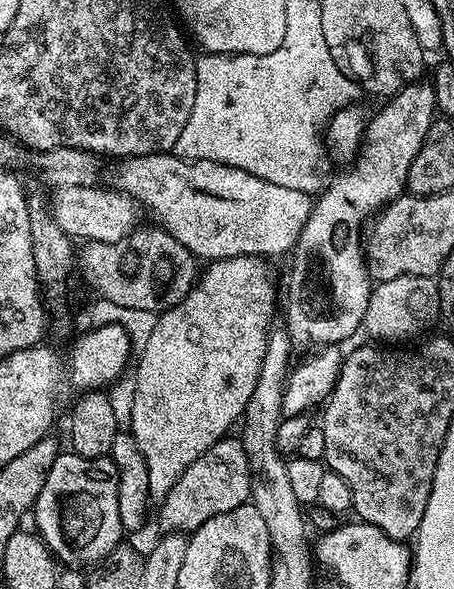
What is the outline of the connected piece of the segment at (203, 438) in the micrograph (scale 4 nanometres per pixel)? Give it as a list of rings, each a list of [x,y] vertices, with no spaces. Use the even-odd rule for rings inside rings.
[[[238,255],[206,264],[195,280],[195,286],[178,305],[162,312],[145,347],[134,364],[132,423],[129,434],[137,441],[149,469],[149,493],[152,500],[163,496],[177,485],[177,477],[205,453],[205,449],[224,438],[231,426],[243,418],[253,389],[257,386],[265,357],[268,332],[275,315],[275,283],[264,260],[257,255]]]

